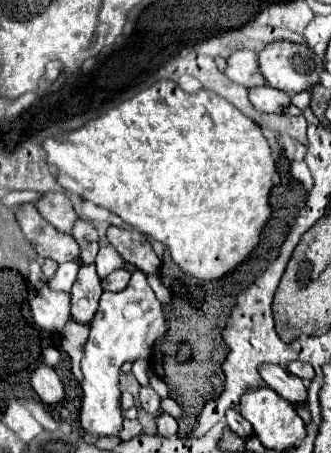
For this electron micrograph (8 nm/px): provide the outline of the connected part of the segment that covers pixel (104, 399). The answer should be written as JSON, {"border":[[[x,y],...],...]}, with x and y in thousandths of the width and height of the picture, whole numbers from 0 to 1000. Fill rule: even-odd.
{"border":[[[405,598],[381,638],[356,647],[314,642],[302,656],[302,678],[272,713],[272,740],[248,792],[248,903],[242,938],[260,956],[326,965],[369,951],[369,898],[356,823],[381,797],[447,792],[465,757],[502,740],[502,700],[483,664],[441,620],[435,598]]]}

